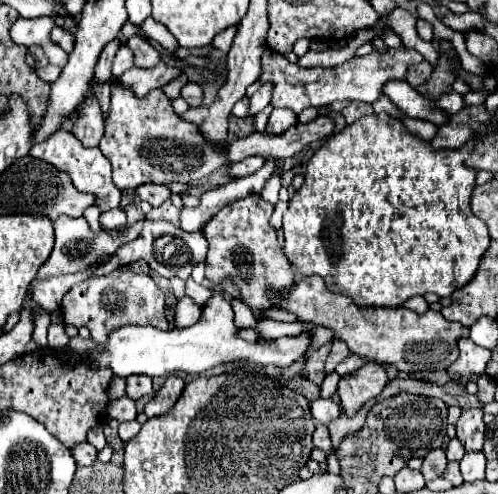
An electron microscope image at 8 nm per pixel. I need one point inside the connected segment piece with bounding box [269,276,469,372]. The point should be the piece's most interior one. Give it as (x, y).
(379, 334)

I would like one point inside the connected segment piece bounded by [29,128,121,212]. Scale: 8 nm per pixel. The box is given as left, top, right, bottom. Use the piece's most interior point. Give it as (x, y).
(90, 171)

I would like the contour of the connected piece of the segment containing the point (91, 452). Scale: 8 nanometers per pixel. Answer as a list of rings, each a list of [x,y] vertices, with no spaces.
[[[87,442],[75,444],[71,448],[71,452],[73,452],[73,458],[75,458],[77,466],[91,466],[97,460],[97,450],[93,446],[89,446]]]

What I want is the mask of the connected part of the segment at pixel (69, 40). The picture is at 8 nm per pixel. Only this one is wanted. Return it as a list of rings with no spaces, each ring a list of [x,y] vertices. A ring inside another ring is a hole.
[[[55,26],[53,30],[51,30],[51,40],[57,44],[57,46],[61,46],[65,52],[71,52],[73,50],[73,34],[71,32],[65,32],[61,26]]]

